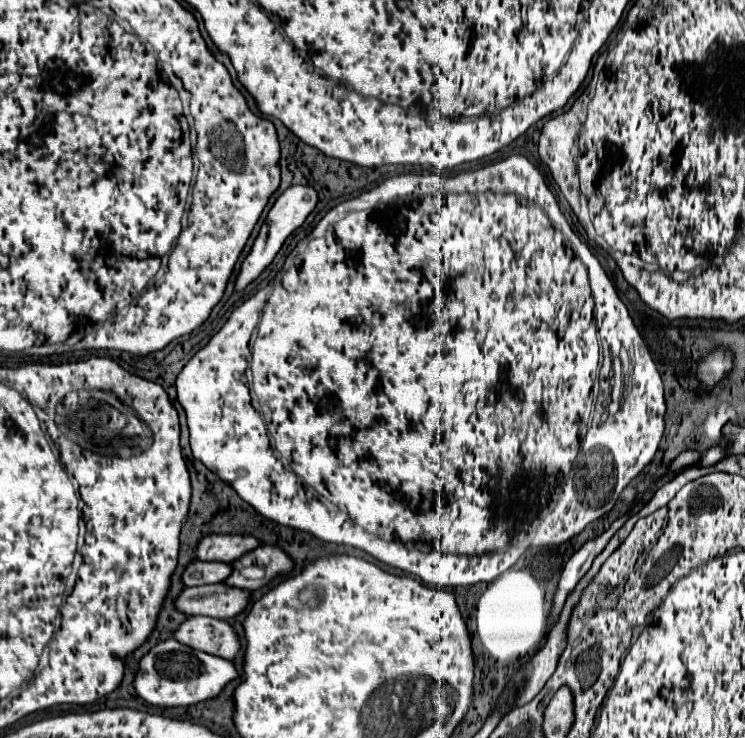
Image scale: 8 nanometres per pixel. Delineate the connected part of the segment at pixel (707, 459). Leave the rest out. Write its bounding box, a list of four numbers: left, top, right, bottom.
[699,446,727,466]

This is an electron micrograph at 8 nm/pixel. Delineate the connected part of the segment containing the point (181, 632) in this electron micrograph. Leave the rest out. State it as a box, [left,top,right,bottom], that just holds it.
[173,616,239,660]

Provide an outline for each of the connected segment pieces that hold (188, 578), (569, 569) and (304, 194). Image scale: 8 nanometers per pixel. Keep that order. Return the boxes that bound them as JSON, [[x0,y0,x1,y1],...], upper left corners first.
[[181,562,231,586],[549,512,633,626],[235,186,317,290]]

